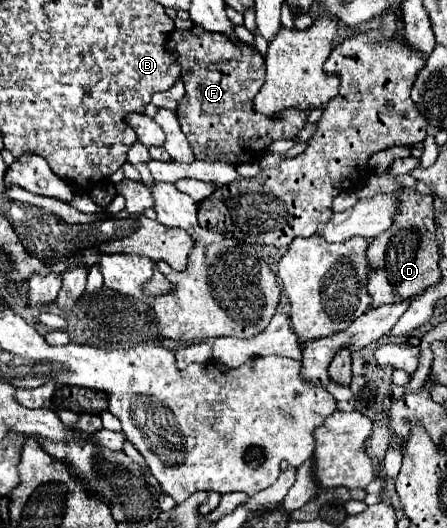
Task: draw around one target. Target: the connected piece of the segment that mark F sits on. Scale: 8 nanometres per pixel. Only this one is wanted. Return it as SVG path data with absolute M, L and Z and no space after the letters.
M196 26L192 30L174 30L168 36L166 50L170 50L182 66L180 78L184 82L186 94L184 94L182 104L178 104L176 114L178 114L178 122L190 142L190 148L196 160L226 162L230 166L240 166L242 162L258 162L272 142L294 140L304 128L310 110L300 110L292 106L292 108L282 110L278 116L266 116L266 114L258 114L252 108L252 100L258 88L264 84L264 56L252 44L234 42L226 34L208 32Z

